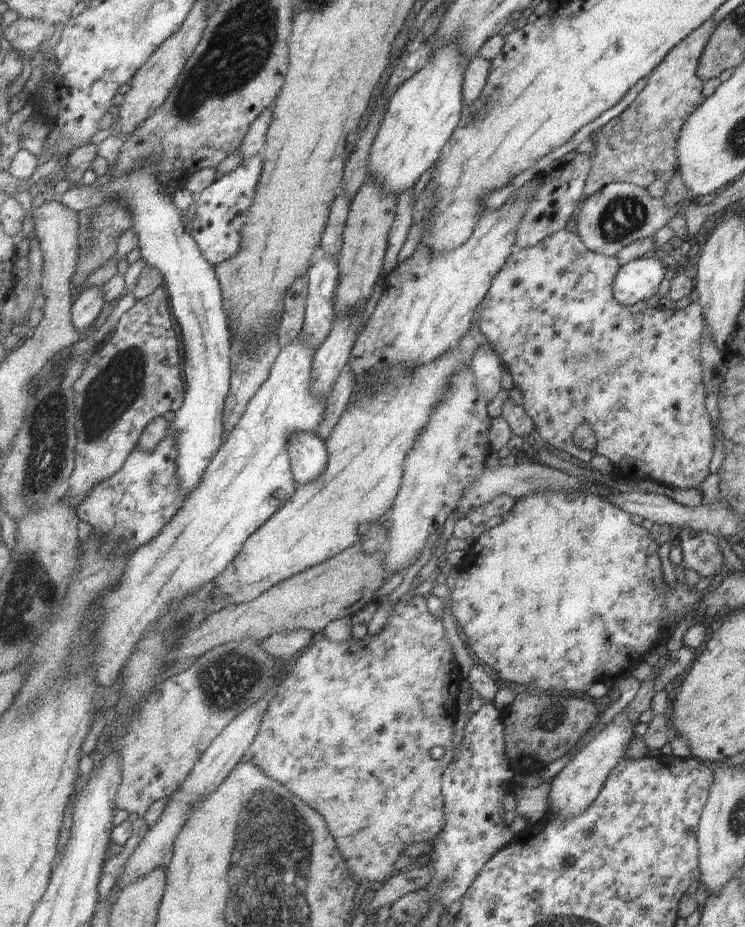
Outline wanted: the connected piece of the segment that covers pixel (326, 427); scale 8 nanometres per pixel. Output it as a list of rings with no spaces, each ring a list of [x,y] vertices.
[[[348,366],[338,379],[338,384],[334,387],[332,396],[327,402],[327,419],[322,422],[322,427],[317,432],[324,441],[328,442],[333,430],[341,421],[342,415],[347,411],[351,398],[355,393],[357,378],[352,368]]]

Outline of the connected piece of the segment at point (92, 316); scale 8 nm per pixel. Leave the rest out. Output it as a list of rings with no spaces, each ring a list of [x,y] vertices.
[[[102,287],[88,289],[73,306],[73,323],[79,333],[94,326],[94,322],[98,320],[98,316],[102,314],[106,300],[102,294]]]

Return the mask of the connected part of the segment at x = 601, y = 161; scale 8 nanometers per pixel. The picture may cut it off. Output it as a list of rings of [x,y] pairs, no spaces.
[[[710,19],[701,24],[700,28],[669,53],[668,58],[651,74],[647,86],[638,97],[638,102],[630,106],[628,112],[612,119],[593,134],[592,140],[596,148],[590,153],[594,164],[585,188],[586,198],[603,191],[612,183],[634,183],[646,188],[650,188],[656,181],[664,180],[669,183],[680,172],[679,142],[682,140],[683,128],[686,127],[688,119],[703,104],[699,64],[715,26],[716,24]]]

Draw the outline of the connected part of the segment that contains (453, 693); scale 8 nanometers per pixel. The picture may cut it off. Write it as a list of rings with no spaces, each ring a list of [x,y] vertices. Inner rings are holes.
[[[427,588],[411,591],[407,597],[404,598],[400,604],[397,604],[396,610],[392,615],[391,621],[388,623],[388,626],[380,632],[380,634],[372,635],[368,633],[367,636],[364,636],[362,639],[352,639],[352,642],[346,644],[340,644],[337,642],[330,642],[329,638],[326,638],[319,634],[315,638],[315,643],[312,648],[307,651],[302,652],[300,657],[296,662],[293,663],[293,667],[290,671],[284,676],[284,680],[282,680],[279,688],[278,694],[275,696],[274,700],[271,702],[271,706],[268,707],[267,714],[265,719],[263,720],[263,727],[260,729],[258,738],[255,740],[255,743],[251,746],[251,750],[247,752],[245,756],[245,761],[252,761],[254,764],[259,765],[261,769],[269,777],[275,778],[280,781],[282,784],[288,785],[288,788],[292,789],[292,792],[295,792],[298,796],[301,796],[302,800],[307,801],[312,808],[318,810],[324,815],[324,818],[327,820],[328,826],[331,828],[331,831],[337,837],[337,843],[339,844],[340,850],[343,852],[343,855],[347,858],[348,861],[348,871],[352,872],[353,880],[364,880],[367,878],[369,880],[369,884],[371,882],[382,882],[388,880],[390,876],[392,876],[392,872],[396,869],[396,860],[402,856],[404,852],[404,848],[408,846],[408,844],[416,844],[416,842],[429,842],[432,841],[438,836],[447,824],[447,810],[446,810],[446,796],[444,794],[443,789],[443,780],[446,776],[447,768],[450,766],[451,762],[455,759],[455,754],[457,750],[457,745],[454,744],[454,724],[458,722],[458,716],[460,716],[460,704],[458,704],[458,698],[460,698],[460,682],[462,678],[460,676],[460,660],[456,660],[456,656],[454,655],[454,646],[452,646],[452,642],[446,636],[446,628],[444,628],[444,622],[439,618],[436,618],[432,611],[430,610],[429,604],[427,603],[426,594],[428,593]],[[436,746],[442,746],[445,749],[445,754],[443,758],[436,759],[432,756],[432,748],[436,748]]]

